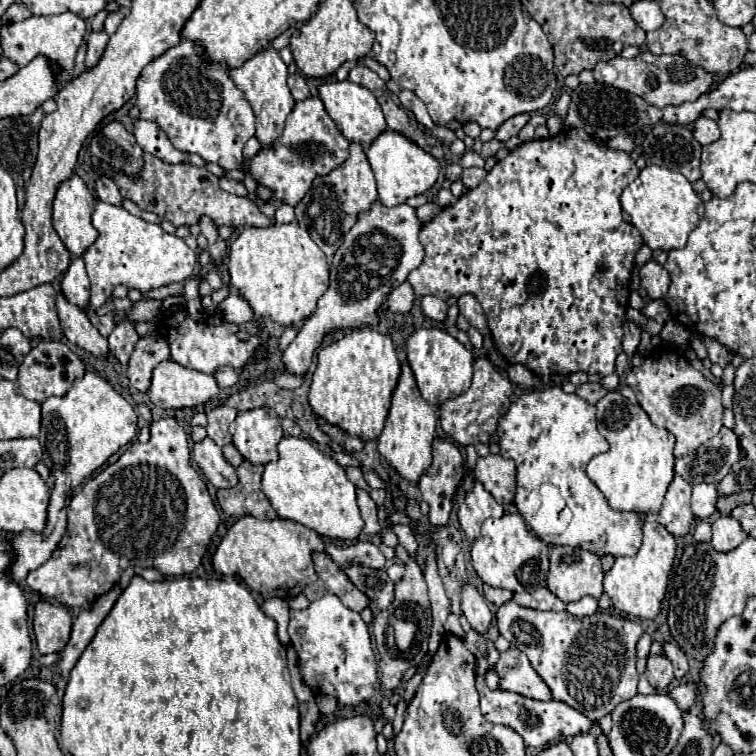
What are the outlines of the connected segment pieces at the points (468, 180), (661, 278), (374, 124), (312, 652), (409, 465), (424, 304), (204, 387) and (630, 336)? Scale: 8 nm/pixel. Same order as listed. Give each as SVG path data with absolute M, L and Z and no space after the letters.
M467 168L463 170L463 176L461 176L461 182L467 186L467 188L477 188L483 180L485 180L487 172L483 168Z
M655 260L647 262L639 272L641 272L641 286L647 290L647 296L651 300L661 300L671 284L669 272Z
M349 80L321 84L319 98L323 100L327 114L335 120L335 124L339 126L339 130L343 132L343 136L349 142L357 142L357 144L367 148L369 144L373 144L373 140L379 134L383 134L387 130L387 122L385 122L385 116L383 116L383 110L377 102L377 98L367 88L363 88L359 84L353 84Z
M333 594L309 604L305 610L291 610L291 644L297 650L297 666L303 682L315 694L331 694L341 706L355 706L369 700L377 682L377 664L371 648L369 628L361 616L341 604Z
M407 362L401 366L401 378L399 384L393 392L391 400L391 410L389 418L385 422L385 428L379 436L377 450L381 458L407 482L417 484L419 478L429 470L431 466L431 450L433 450L433 440L435 440L435 430L437 430L437 416L433 406L419 394L419 388L415 384L415 378L411 374L411 368Z
M423 296L421 298L421 310L425 316L437 320L437 322L443 322L447 318L447 302L443 302L441 298L435 298L435 296Z
M163 360L153 370L153 382L147 394L159 408L193 408L215 398L219 386L211 374L181 368L171 360Z
M625 322L625 336L623 336L623 352L627 356L633 356L641 340L641 330L633 322Z

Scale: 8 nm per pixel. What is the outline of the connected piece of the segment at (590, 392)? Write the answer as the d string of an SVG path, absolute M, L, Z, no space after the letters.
M587 382L587 384L581 384L575 392L579 398L587 400L589 404L597 404L603 396L605 396L605 390L601 388L601 384L593 384L593 382Z

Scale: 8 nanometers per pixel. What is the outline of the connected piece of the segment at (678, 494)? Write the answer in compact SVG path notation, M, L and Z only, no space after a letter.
M675 474L663 500L663 508L653 516L673 536L685 536L695 520L691 512L691 484Z

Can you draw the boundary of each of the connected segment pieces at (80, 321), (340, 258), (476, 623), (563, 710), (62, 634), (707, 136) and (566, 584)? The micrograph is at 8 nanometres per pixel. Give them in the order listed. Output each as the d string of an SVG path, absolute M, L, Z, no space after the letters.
M59 294L57 312L59 312L63 334L67 336L69 342L77 344L79 348L87 350L89 354L93 354L97 358L109 358L107 340L97 332L97 328L91 326L87 314L81 308L69 304L65 300L65 296Z
M377 202L365 216L359 216L357 224L349 230L341 248L333 256L331 284L319 298L317 312L305 320L297 338L283 352L285 368L291 374L307 372L313 362L315 350L327 334L379 324L381 310L389 294L407 280L411 270L415 270L423 262L425 250L419 242L419 230L421 222L415 210L407 204L387 208Z
M467 582L461 588L461 612L465 614L465 618L473 630L477 630L479 634L487 632L487 628L491 624L491 610L485 602L485 596L481 596L475 590L475 586L471 586Z
M481 676L476 677L475 683L480 696L480 709L485 720L489 720L493 724L503 724L503 726L515 730L525 740L527 748L543 750L543 748L557 744L557 742L561 742L569 736L585 734L593 726L587 716L583 716L575 708L567 706L565 702L557 702L557 700L539 702L539 700L533 700L533 698L527 698L527 696L521 696L521 694L515 694L515 692L489 690L484 677Z
M39 602L33 616L33 632L41 654L61 652L71 636L73 618L65 606Z
M701 116L701 118L697 118L695 120L695 130L693 130L693 136L697 138L697 142L699 144L711 144L711 142L715 142L717 138L719 138L719 128L717 128L717 124L713 122L713 120L709 120L709 118L705 118L705 116Z
M553 546L549 562L547 588L565 604L583 596L599 598L603 594L603 570L597 554L571 546Z

